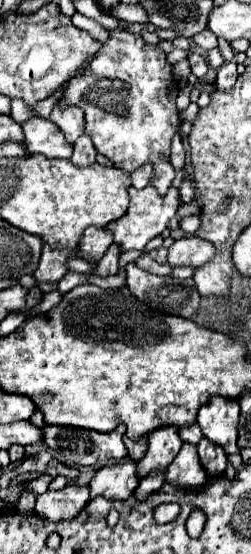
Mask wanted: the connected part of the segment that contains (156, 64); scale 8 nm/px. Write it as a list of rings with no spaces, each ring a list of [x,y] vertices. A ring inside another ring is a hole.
[[[111,30],[109,40],[101,46],[97,58],[89,64],[89,68],[81,76],[73,76],[69,80],[63,100],[69,100],[69,104],[75,104],[85,112],[85,124],[91,122],[89,136],[99,154],[111,158],[115,168],[127,172],[151,164],[155,168],[155,174],[151,176],[151,186],[159,192],[159,196],[165,196],[165,192],[171,188],[171,180],[175,178],[175,170],[169,162],[169,156],[171,156],[171,138],[177,126],[181,124],[175,106],[177,92],[179,86],[173,78],[171,64],[167,62],[167,56],[159,46],[145,44],[139,34],[131,34],[127,30]]]

